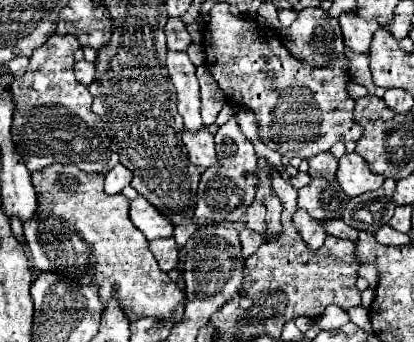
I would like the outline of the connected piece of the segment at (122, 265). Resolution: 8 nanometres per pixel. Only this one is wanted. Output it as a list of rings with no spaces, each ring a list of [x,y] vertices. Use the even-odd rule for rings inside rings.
[[[53,164],[39,172],[31,174],[33,186],[37,192],[37,216],[33,216],[25,226],[25,240],[29,244],[31,262],[39,272],[55,272],[65,274],[67,278],[79,284],[95,284],[99,286],[99,298],[107,308],[111,298],[117,298],[121,310],[129,318],[129,322],[139,318],[155,318],[161,324],[167,324],[177,306],[185,302],[185,292],[173,282],[167,272],[163,272],[149,250],[149,242],[143,234],[133,226],[129,218],[129,200],[123,194],[109,196],[103,190],[101,174],[81,172],[77,166],[69,164]]]

